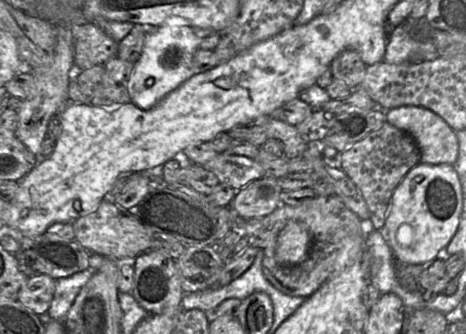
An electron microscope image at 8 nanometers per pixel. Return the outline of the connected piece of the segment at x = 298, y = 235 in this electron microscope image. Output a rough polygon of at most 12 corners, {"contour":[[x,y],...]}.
{"contour":[[288,222],[275,251],[279,265],[303,262],[311,247],[307,230]]}

